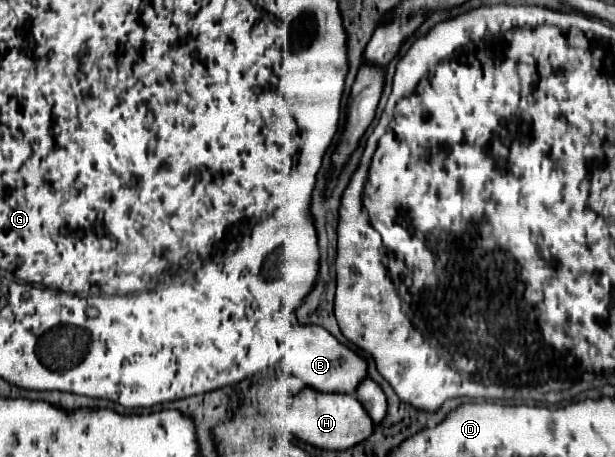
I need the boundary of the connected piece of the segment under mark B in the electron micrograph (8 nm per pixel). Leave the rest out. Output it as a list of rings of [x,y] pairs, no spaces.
[[[316,325],[292,327],[288,333],[288,351],[284,355],[284,369],[302,379],[304,387],[314,387],[326,393],[348,393],[354,395],[362,377],[368,377],[368,361],[350,347],[338,343],[326,329]]]

